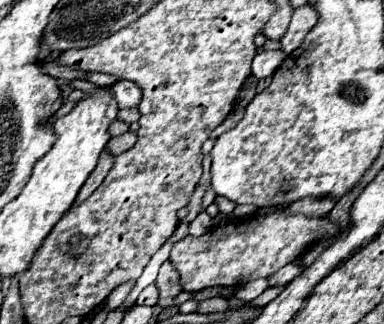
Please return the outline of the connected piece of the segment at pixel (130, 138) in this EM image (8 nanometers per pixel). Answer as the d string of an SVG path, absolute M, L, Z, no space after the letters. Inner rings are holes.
M128 131L128 133L124 133L124 135L112 137L112 139L108 141L108 147L106 147L106 149L108 149L112 155L120 155L120 153L132 149L134 143L136 143L136 133L134 133L134 131Z

